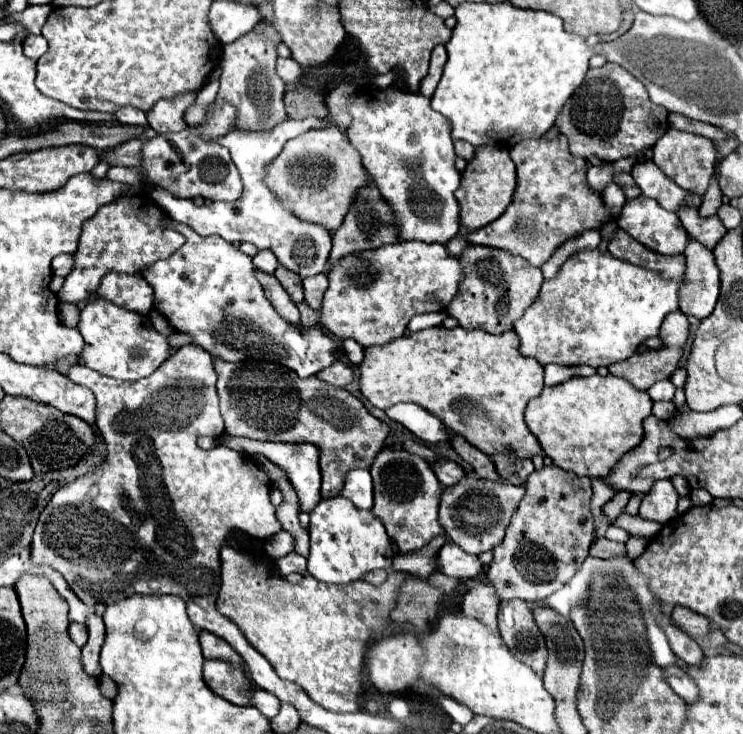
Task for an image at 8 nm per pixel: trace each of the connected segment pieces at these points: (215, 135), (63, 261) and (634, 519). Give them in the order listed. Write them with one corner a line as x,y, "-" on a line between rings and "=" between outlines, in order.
211,103
207,107
203,123
191,127
191,131
205,141
217,141
219,137
233,131
235,123
237,123
237,109
231,103
221,103
221,105
=
57,255
51,263
53,267
53,273
59,275
59,277
67,277
71,271
73,271
73,255
=
621,513
613,523
619,525
619,527
623,527
629,535
641,535
641,537
647,537
647,539
651,539
653,535
657,535
659,529
663,527
661,523
643,519
639,515
627,515
627,513

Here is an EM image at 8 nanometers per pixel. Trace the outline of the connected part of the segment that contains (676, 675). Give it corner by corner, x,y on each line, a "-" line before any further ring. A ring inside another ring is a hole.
665,667
665,677
667,677
671,689
679,697
683,697
687,703
695,703
699,699
699,687
681,667

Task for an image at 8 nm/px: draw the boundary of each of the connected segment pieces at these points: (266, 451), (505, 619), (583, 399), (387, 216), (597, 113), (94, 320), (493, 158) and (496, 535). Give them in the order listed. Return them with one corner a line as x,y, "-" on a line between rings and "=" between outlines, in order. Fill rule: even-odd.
221,437
217,439
217,443
227,445
229,449
235,449
243,455
253,455
253,453
261,453
267,459
271,459
275,465
283,467
283,471
289,475
289,481
293,485
293,489
299,495
299,505
301,511
313,511
315,505
321,501
319,495
319,487
321,487
321,473
319,473
319,447
313,443
273,443
273,441
255,441
255,439
247,439
247,437
231,437
227,441
223,441
=
519,599
501,601
499,633
515,659
529,665
537,675
543,675
547,663
547,647
541,631
535,625
531,605
=
595,373
593,377
573,377
565,383
545,387
539,397
529,401
525,421
531,433
541,441
545,455
549,455
555,465
573,471
579,477
607,477
611,467
643,441
643,421
651,415
651,409
653,401
647,391
637,391
627,379
611,373
607,377
=
367,183
359,191
355,203
351,205
351,209
349,209
343,225
335,231
329,267
333,267
341,257
345,257
349,253
357,253
357,251
365,251
365,249
377,249
381,245
395,243
395,241
397,241
397,231
395,231
395,219
391,215
391,209
385,203
385,199
381,197
379,189
373,183
=
605,63
599,69
589,69
583,85
563,107
557,127
569,139
573,155
585,159
597,155
601,161
613,163
621,157
641,157
645,149
653,147
655,141
669,129
665,121
667,109
649,101
647,89
639,79
635,79
619,63
=
101,297
87,301
81,309
77,329
85,339
85,349
81,353
83,363
89,369
119,381
137,381
147,377
171,355
169,339
151,325
147,315
139,315
=
489,145
475,149
473,159
467,163
465,171
461,173
461,185
455,191
461,209
459,211
461,227
469,229
471,233
495,221
509,207
513,191
515,191
515,163
511,161
507,149
489,147
=
465,477
461,483
447,487
441,495
439,507
439,523
443,525
447,537
457,543
467,553
483,553
491,551
499,539
503,539
505,529
511,521
511,515
519,507
519,501
525,495
523,485
499,483
499,481
485,481
479,477

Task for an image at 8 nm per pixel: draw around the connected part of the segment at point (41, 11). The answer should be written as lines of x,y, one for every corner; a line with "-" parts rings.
31,5
23,13
15,13
15,15
7,17
7,19
21,21
27,27
27,31
33,35
33,33
41,33
41,27
47,21
51,11
53,11
53,5
37,5
37,7

